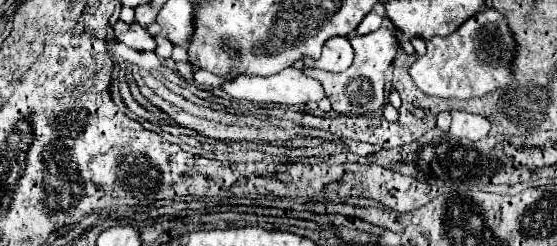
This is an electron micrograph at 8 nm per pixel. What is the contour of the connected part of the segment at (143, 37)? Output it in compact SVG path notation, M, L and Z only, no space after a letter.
M118 21L114 25L114 35L116 35L118 43L124 43L136 51L154 51L156 49L152 35L146 29L142 29L138 23L128 25L124 21Z

